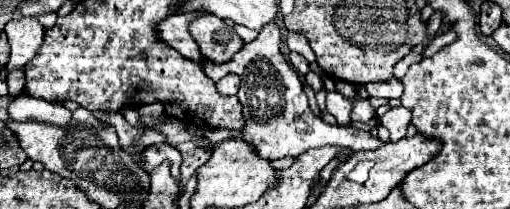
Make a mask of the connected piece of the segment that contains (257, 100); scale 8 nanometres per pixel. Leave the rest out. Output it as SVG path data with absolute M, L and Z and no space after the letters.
M275 22L263 26L259 30L259 36L251 42L253 52L239 52L233 56L233 60L225 62L241 78L239 88L239 102L243 104L243 116L245 116L245 128L243 128L243 140L253 144L261 158L277 160L285 156L299 156L307 148L321 148L327 144L349 148L351 152L361 150L375 150L383 146L383 142L375 136L371 136L365 130L359 128L341 128L341 126L329 126L319 116L315 116L309 108L307 96L303 92L303 82L299 80L299 74L289 66L289 62L283 58L281 50L281 32Z

